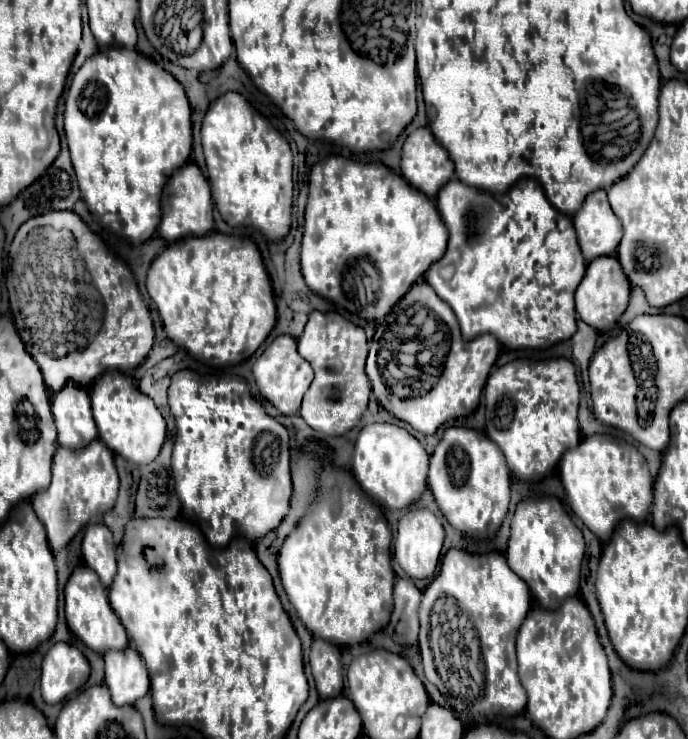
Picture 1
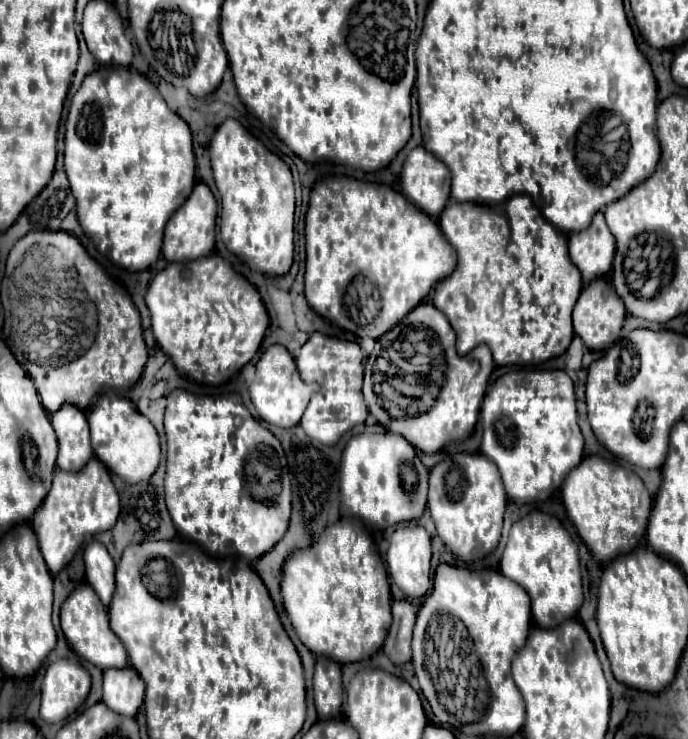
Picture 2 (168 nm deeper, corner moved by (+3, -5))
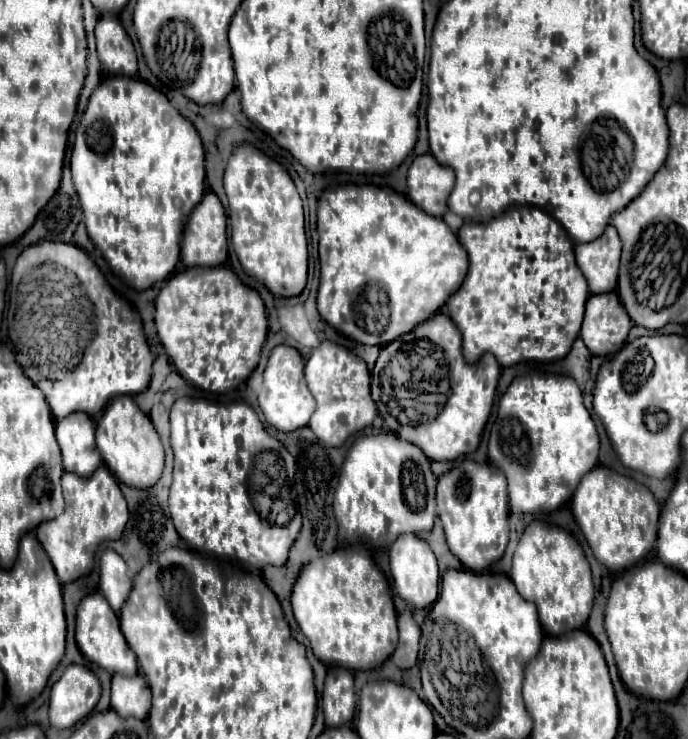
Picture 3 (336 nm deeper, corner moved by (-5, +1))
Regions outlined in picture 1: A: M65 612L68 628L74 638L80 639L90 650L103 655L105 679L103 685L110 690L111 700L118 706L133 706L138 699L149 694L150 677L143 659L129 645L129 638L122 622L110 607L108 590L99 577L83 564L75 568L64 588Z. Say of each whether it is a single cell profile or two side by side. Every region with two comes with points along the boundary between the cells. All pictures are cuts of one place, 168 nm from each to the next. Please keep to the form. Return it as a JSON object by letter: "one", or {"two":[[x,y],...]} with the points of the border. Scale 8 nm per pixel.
{"A":{"two":[[129,645],[124,649],[109,650],[102,654]]}}

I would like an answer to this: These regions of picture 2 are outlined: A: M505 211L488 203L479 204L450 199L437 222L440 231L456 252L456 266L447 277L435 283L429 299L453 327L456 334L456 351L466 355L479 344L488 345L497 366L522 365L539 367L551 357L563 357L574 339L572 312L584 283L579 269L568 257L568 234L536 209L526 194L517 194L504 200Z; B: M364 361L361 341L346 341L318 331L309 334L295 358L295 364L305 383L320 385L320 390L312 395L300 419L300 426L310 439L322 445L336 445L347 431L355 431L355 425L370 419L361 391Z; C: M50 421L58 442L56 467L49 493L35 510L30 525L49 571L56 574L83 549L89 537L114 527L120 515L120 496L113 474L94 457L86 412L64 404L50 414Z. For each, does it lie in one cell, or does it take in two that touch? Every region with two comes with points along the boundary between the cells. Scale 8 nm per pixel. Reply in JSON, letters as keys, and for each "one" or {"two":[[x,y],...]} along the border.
{"A":"one","B":"one","C":{"two":[[93,455],[78,470],[65,470],[58,465],[56,466]]}}

